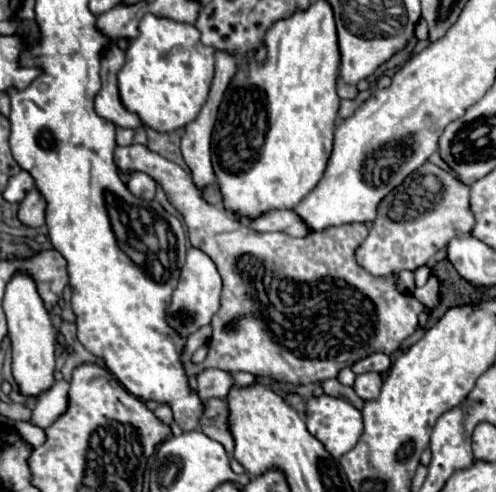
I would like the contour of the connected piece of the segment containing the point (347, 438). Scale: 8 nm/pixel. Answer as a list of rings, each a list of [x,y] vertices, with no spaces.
[[[326,394],[306,400],[304,422],[308,432],[316,436],[334,458],[352,450],[362,430],[360,412],[350,402]]]

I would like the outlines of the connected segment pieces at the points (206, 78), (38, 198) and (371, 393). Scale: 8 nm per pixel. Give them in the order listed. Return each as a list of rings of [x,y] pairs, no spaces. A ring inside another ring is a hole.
[[[144,14],[138,22],[138,36],[126,48],[126,62],[118,72],[120,98],[128,110],[140,114],[144,126],[170,132],[196,118],[204,98],[208,98],[214,74],[214,48],[200,42],[194,24]]]
[[[32,188],[26,198],[20,202],[20,210],[18,210],[18,218],[32,228],[44,226],[44,218],[46,218],[46,200],[40,194],[38,188]]]
[[[366,372],[356,376],[354,390],[362,400],[374,400],[380,394],[380,386],[382,386],[382,376],[378,372]]]

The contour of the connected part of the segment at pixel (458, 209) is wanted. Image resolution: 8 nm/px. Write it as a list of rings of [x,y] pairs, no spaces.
[[[424,162],[382,198],[370,232],[356,250],[356,262],[372,276],[392,276],[402,270],[414,272],[416,268],[426,266],[452,238],[472,230],[474,218],[468,210],[468,190],[470,188],[452,178],[450,172]]]

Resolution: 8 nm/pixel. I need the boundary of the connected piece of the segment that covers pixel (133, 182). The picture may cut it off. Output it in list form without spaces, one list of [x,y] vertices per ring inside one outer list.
[[[134,172],[126,186],[136,198],[142,198],[142,200],[152,200],[156,194],[156,182],[144,172]]]

